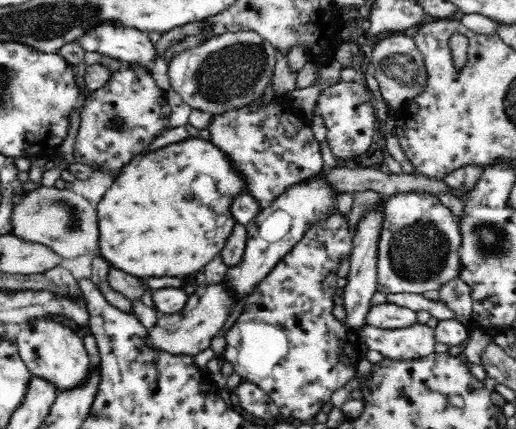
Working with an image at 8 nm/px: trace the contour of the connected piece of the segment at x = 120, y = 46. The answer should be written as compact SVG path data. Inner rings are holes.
M103 23L79 40L85 51L95 51L108 61L113 59L147 74L152 74L160 57L148 32L114 23Z

